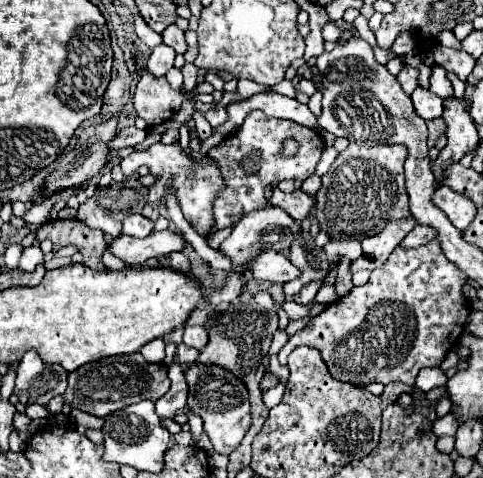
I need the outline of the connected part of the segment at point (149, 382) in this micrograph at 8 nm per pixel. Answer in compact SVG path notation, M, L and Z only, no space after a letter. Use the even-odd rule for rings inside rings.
M140 353L98 359L78 367L68 375L68 389L64 393L64 399L80 411L96 417L106 417L136 401L158 401L162 395L166 395L166 391L170 389L170 379L166 371L168 369L164 363L148 363Z

